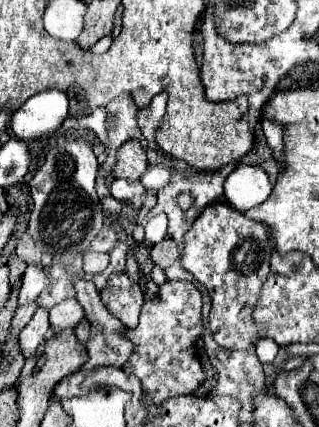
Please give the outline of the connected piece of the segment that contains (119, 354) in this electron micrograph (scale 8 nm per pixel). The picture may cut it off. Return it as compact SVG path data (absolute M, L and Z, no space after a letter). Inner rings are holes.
M74 277L74 287L76 287L76 298L83 306L86 317L91 324L90 339L88 339L88 355L90 355L90 359L86 361L84 371L94 371L98 367L108 367L108 365L122 367L132 355L132 343L122 335L124 325L114 315L110 315L106 311L106 307L100 301L100 293L98 293L91 281Z

